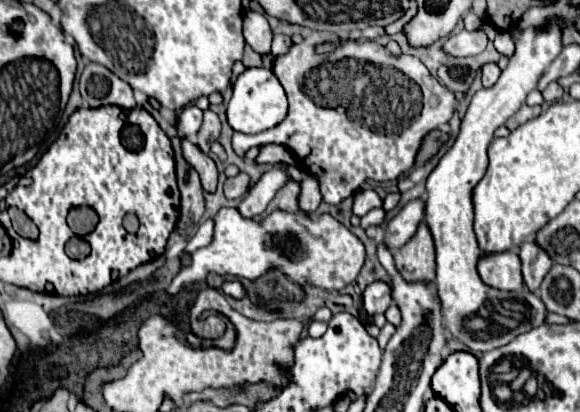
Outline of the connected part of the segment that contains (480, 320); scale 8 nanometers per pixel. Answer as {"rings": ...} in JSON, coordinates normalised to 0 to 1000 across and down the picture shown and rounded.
{"rings":[[[945,44],[941,68],[897,68],[890,63],[890,121],[879,136],[872,170],[866,170],[859,199],[845,214],[828,214],[793,296],[793,320],[779,359],[759,383],[752,408],[734,437],[734,544],[752,587],[752,694],[762,728],[762,762],[769,796],[779,816],[800,830],[807,845],[841,854],[886,825],[890,816],[928,796],[941,782],[941,743],[928,714],[914,704],[866,709],[834,689],[824,670],[821,641],[828,626],[824,587],[814,558],[817,510],[810,495],[810,466],[817,447],[834,427],[841,408],[838,359],[852,335],[852,316],[866,306],[924,214],[934,175],[969,121],[966,44]]]}

